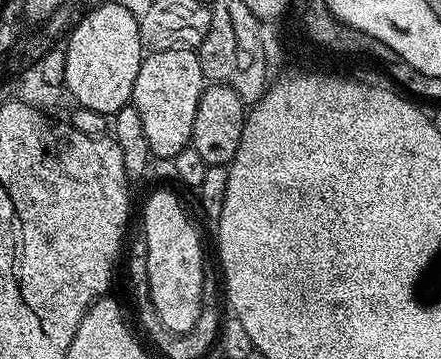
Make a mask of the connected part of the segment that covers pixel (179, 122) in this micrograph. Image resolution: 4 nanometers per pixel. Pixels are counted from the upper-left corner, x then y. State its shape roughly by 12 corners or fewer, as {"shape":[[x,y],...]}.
{"shape":[[193,49],[147,53],[132,104],[155,159],[190,145],[204,79]]}

